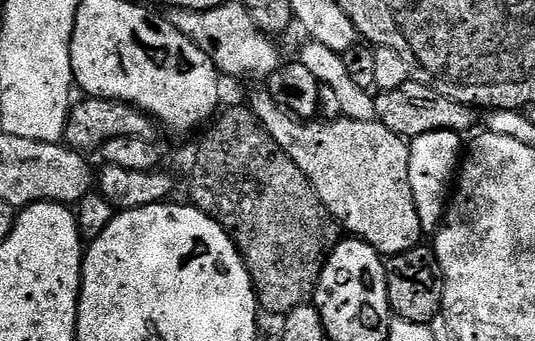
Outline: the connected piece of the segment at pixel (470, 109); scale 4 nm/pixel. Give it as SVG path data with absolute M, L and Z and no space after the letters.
M409 78L398 90L380 92L375 97L376 120L386 125L394 134L409 141L422 134L431 132L459 132L467 134L476 124L477 109L470 104L463 104L454 98L446 98L446 94L438 94L429 84L416 78Z

